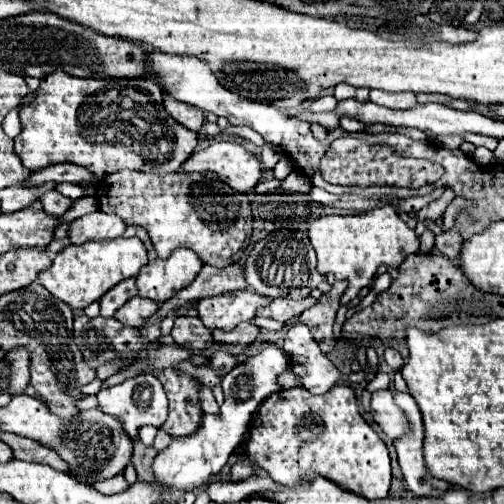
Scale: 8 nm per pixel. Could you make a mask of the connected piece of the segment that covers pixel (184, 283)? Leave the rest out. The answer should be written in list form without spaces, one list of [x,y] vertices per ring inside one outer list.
[[[186,247],[176,249],[168,259],[154,259],[144,265],[136,277],[140,297],[166,301],[180,289],[188,287],[202,269],[200,257]]]

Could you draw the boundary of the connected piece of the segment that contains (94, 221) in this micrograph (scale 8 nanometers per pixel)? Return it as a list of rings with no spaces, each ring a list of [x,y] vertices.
[[[94,211],[90,215],[84,215],[76,221],[70,223],[70,231],[68,237],[72,239],[72,243],[86,243],[90,239],[114,239],[120,237],[126,229],[126,223],[112,215],[112,213],[104,213],[104,211]]]

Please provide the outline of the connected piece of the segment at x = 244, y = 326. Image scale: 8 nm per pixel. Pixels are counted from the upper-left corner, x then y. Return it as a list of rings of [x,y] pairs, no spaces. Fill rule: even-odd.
[[[250,321],[236,325],[232,331],[224,331],[224,329],[214,329],[212,331],[214,341],[218,343],[228,343],[228,345],[244,345],[244,343],[254,343],[258,337],[258,327]]]

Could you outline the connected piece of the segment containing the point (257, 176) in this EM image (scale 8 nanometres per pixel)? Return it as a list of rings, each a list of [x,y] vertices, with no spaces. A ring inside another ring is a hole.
[[[214,141],[184,161],[182,171],[216,173],[224,183],[240,193],[250,193],[262,179],[260,159],[238,141]]]

